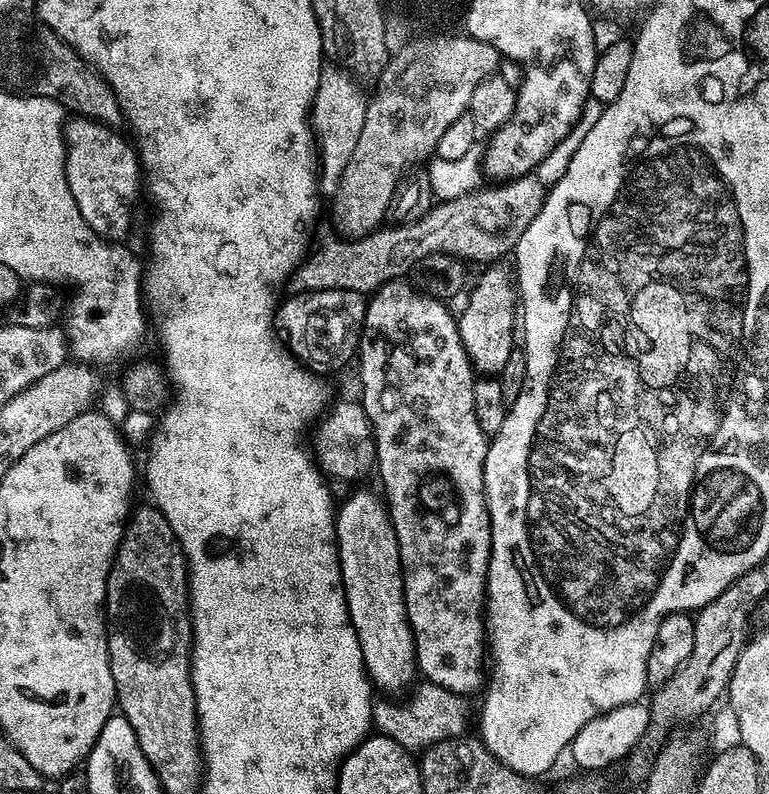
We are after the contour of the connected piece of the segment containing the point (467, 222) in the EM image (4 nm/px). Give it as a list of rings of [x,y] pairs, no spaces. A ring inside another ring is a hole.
[[[531,172],[514,180],[501,183],[496,188],[465,193],[462,198],[439,201],[428,213],[417,221],[404,225],[384,226],[370,235],[361,236],[356,240],[339,238],[326,241],[309,253],[304,263],[293,272],[290,286],[295,293],[312,291],[314,289],[348,289],[364,295],[371,294],[391,280],[407,275],[413,265],[430,254],[446,253],[456,259],[469,262],[492,264],[501,260],[506,254],[511,255],[534,218],[541,212],[547,198],[547,185],[537,173]]]

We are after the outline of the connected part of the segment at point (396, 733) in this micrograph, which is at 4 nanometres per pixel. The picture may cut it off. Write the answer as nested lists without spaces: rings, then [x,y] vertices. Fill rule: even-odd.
[[[424,682],[421,685],[409,704],[377,703],[372,710],[375,731],[394,738],[394,742],[409,750],[423,750],[443,740],[465,735],[469,731],[469,701],[437,684]]]

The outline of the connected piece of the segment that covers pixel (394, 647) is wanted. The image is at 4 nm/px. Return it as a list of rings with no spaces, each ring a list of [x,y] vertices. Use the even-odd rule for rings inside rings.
[[[356,492],[344,505],[339,505],[336,513],[336,549],[340,552],[340,569],[348,613],[358,634],[358,646],[362,646],[362,658],[369,681],[379,691],[381,688],[384,692],[396,692],[399,688],[406,687],[412,679],[417,679],[418,669],[416,643],[412,637],[412,627],[404,601],[404,571],[400,568],[398,538],[385,501],[381,497],[379,500],[372,492]]]

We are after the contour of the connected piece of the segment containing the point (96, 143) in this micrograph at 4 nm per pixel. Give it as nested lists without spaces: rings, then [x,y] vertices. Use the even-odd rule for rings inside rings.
[[[73,115],[64,125],[64,169],[70,194],[74,194],[74,202],[78,202],[86,222],[96,232],[120,238],[128,228],[132,203],[142,192],[142,169],[129,137],[119,136],[112,128],[115,127],[91,116]]]

